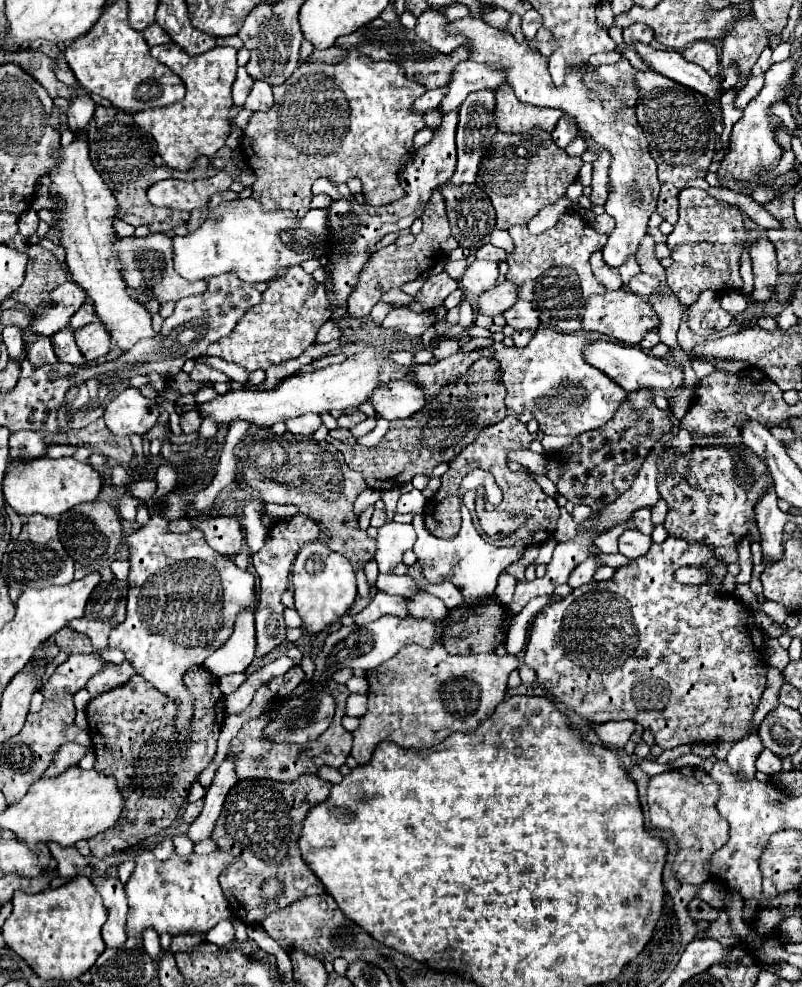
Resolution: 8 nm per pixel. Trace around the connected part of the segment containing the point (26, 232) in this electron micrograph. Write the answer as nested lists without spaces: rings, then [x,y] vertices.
[[[27,209],[21,217],[19,217],[19,233],[23,237],[31,237],[37,231],[37,223],[39,223],[39,215],[33,209]]]

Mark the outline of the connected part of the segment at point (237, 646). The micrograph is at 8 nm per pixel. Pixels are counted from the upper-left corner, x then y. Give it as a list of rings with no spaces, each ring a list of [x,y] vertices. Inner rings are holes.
[[[253,609],[243,611],[235,621],[235,631],[231,639],[223,647],[219,647],[215,653],[207,657],[203,667],[215,675],[223,677],[229,673],[241,673],[245,671],[253,657],[255,657],[255,623],[253,623]]]

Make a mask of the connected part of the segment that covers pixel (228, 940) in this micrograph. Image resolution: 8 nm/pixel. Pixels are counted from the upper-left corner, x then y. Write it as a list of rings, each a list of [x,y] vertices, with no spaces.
[[[227,919],[227,921],[219,921],[211,931],[207,931],[205,939],[221,949],[233,945],[233,937],[235,937],[235,927],[233,923]]]

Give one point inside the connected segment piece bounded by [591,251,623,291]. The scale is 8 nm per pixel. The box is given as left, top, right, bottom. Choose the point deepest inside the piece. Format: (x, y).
(609, 277)

